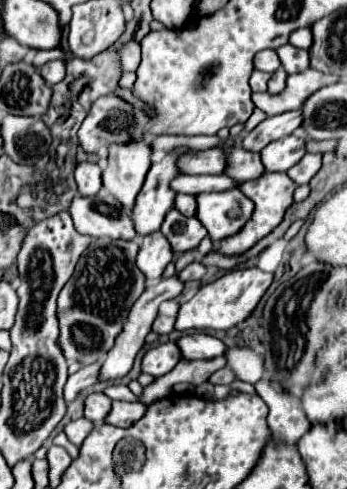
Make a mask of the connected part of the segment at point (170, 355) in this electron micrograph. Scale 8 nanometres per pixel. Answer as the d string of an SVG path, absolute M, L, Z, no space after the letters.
M163 343L163 345L157 345L157 347L151 347L143 359L141 359L141 373L147 373L147 375L153 375L153 377L159 377L159 375L165 375L169 373L179 361L181 361L181 351L177 349L175 343Z

